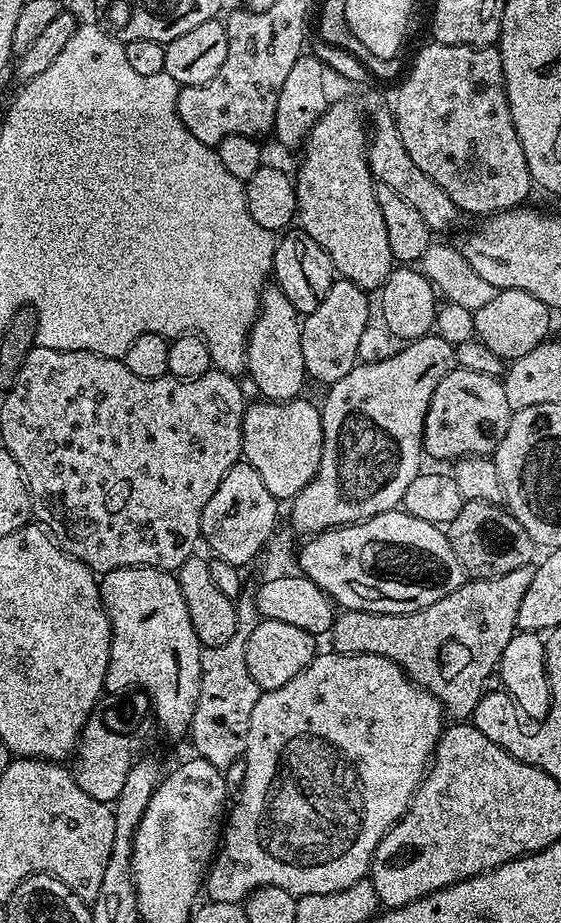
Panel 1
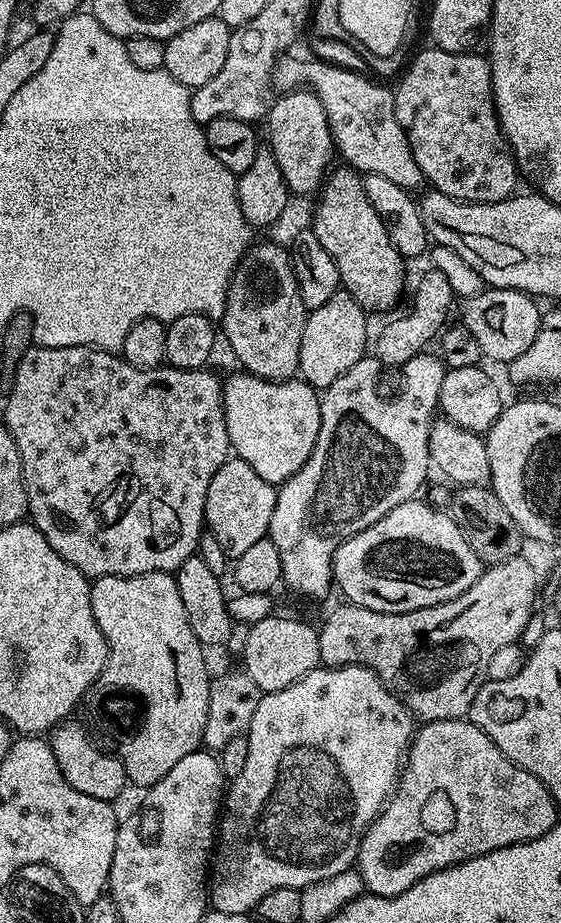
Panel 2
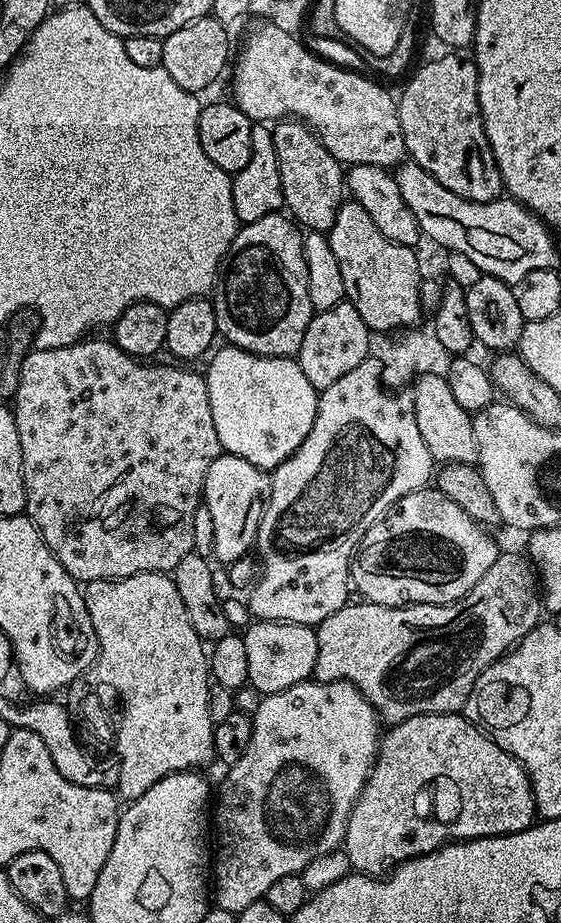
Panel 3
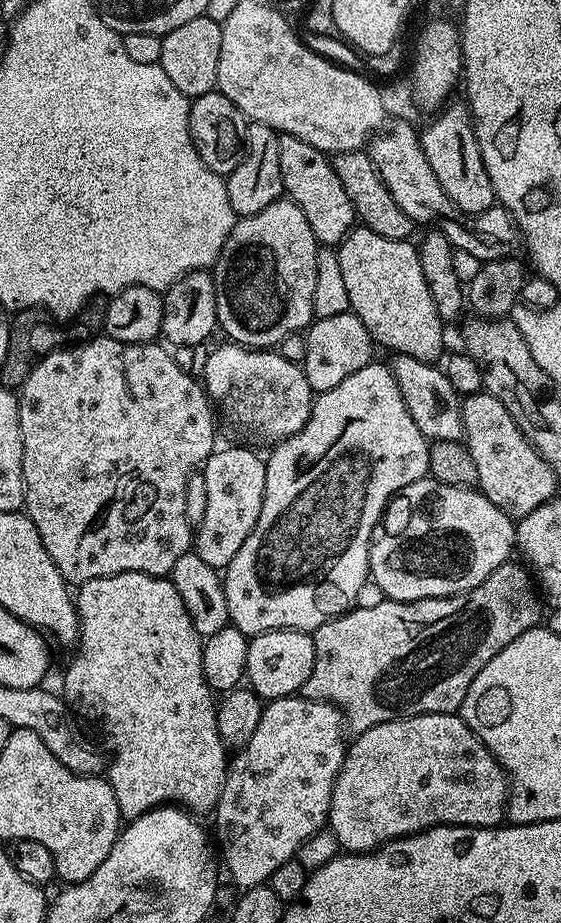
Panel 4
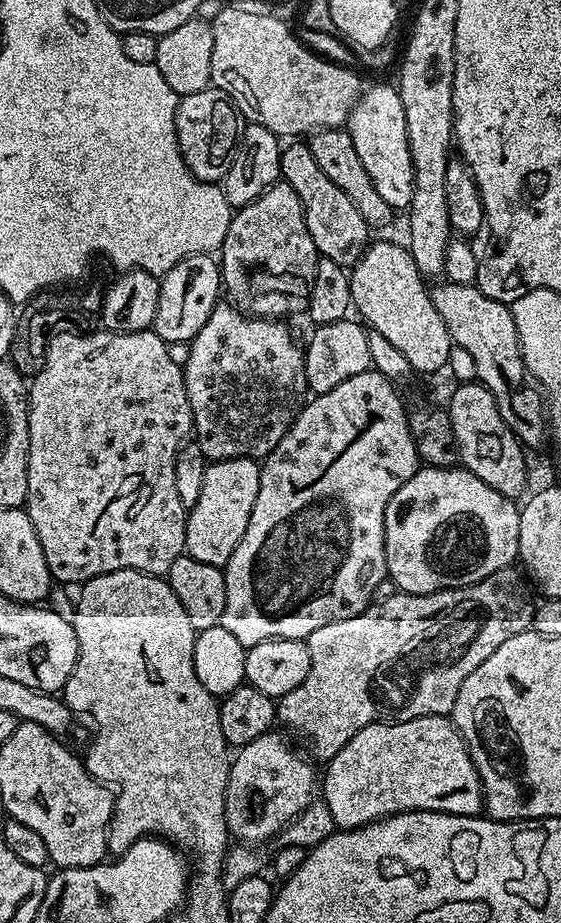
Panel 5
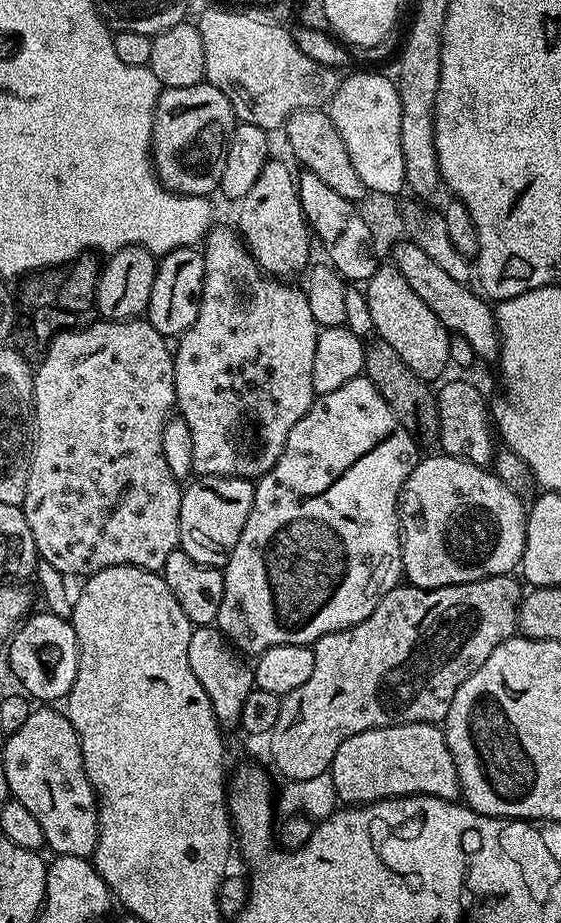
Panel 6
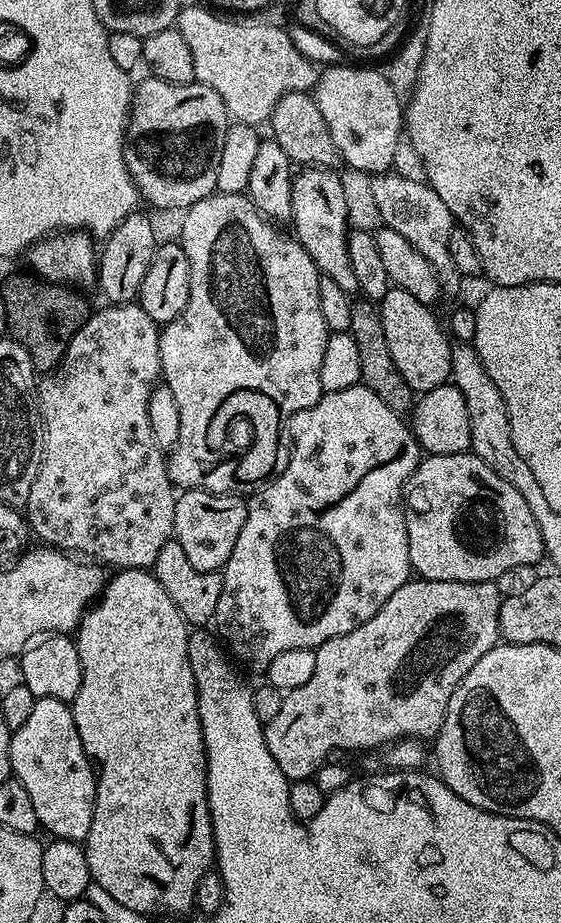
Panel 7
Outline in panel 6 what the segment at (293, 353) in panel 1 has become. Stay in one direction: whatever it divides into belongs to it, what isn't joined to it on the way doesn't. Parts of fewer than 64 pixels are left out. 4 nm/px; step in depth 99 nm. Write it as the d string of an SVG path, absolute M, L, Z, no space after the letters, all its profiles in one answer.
M276 158L269 159L268 165L262 170L262 174L258 174L258 182L254 182L254 186L250 186L250 194L246 194L238 202L238 208L240 208L240 228L238 227L239 235L242 237L247 249L252 253L252 258L260 269L262 269L267 275L273 278L292 278L295 272L303 273L305 269L309 267L310 259L308 260L308 236L310 240L310 229L308 221L304 219L304 211L300 205L300 189L298 187L297 177L292 176L292 172L283 164L282 161L276 160Z

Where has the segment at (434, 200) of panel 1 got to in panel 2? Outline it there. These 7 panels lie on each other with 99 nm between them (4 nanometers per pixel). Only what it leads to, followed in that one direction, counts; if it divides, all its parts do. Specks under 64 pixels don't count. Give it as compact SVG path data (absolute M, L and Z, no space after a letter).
M292 54L285 55L276 61L274 73L274 84L280 90L295 90L305 87L313 92L322 102L322 110L326 110L328 125L332 131L332 142L335 151L338 153L347 167L363 174L383 174L389 182L402 186L409 190L416 190L419 184L425 183L422 170L418 162L414 162L414 154L408 145L408 135L402 130L402 126L396 117L396 98L391 87L383 88L375 79L367 75L352 72L350 69L340 68L336 64L325 63L321 59L309 58L310 60L295 60Z

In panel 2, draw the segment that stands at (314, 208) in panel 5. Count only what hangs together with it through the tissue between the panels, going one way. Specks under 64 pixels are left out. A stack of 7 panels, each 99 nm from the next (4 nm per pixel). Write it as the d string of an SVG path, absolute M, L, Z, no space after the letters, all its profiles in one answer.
M305 87L285 91L273 99L266 117L267 124L267 147L278 162L278 170L282 170L286 178L289 193L296 195L297 192L300 196L319 193L333 167L332 156L334 160L332 131L326 110L322 110L322 102L318 102L315 94Z

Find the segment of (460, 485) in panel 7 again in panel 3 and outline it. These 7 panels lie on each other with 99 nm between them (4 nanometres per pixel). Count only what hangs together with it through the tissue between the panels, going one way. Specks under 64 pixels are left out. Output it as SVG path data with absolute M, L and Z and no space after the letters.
M425 486L396 501L380 519L366 530L352 558L350 584L370 604L405 608L408 604L449 604L462 598L475 586L478 578L494 566L498 547L487 527L475 520L462 506L450 502L435 486Z

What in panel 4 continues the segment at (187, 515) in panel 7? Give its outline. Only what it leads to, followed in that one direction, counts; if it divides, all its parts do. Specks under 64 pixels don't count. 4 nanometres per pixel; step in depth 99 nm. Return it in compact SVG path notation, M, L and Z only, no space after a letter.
M251 447L224 448L213 451L202 465L206 482L206 515L194 532L194 551L202 562L218 570L227 568L228 563L242 550L242 542L250 538L258 514L262 514L262 498L266 490L266 460L263 455L251 452Z

